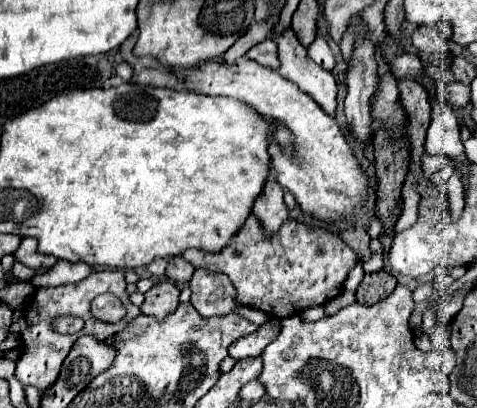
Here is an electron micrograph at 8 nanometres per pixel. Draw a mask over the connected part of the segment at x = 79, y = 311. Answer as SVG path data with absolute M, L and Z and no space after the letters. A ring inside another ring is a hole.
M104 270L104 272L92 272L90 276L86 276L82 282L78 284L68 284L68 286L56 286L56 288L38 288L26 308L26 322L28 322L28 328L20 334L20 340L22 340L22 354L20 354L20 360L16 364L16 376L20 378L20 382L26 386L26 384L34 384L40 392L46 390L46 386L50 386L50 382L54 382L54 378L58 378L58 372L60 372L60 366L64 362L64 358L68 356L72 344L76 342L78 334L70 334L70 336L64 336L64 334L58 334L52 330L50 322L54 316L64 316L64 314L72 314L72 316L82 316L82 320L86 322L84 328L78 332L78 334L86 334L86 332L96 332L96 338L98 340L108 340L112 338L114 334L118 334L118 330L124 330L126 324L132 322L134 316L140 316L140 308L134 306L126 294L126 280L124 280L124 272L120 270ZM104 292L114 292L118 294L118 298L122 301L122 304L126 306L126 316L116 322L116 324L108 324L108 322L102 322L98 318L94 318L90 314L90 302L104 294Z

